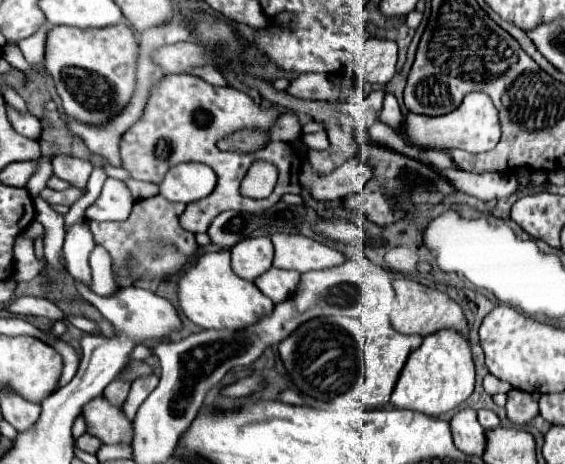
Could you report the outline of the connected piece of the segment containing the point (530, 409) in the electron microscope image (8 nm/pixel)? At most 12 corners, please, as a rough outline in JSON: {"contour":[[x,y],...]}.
{"contour":[[510,389],[506,411],[512,423],[538,415],[538,403],[526,391]]}

